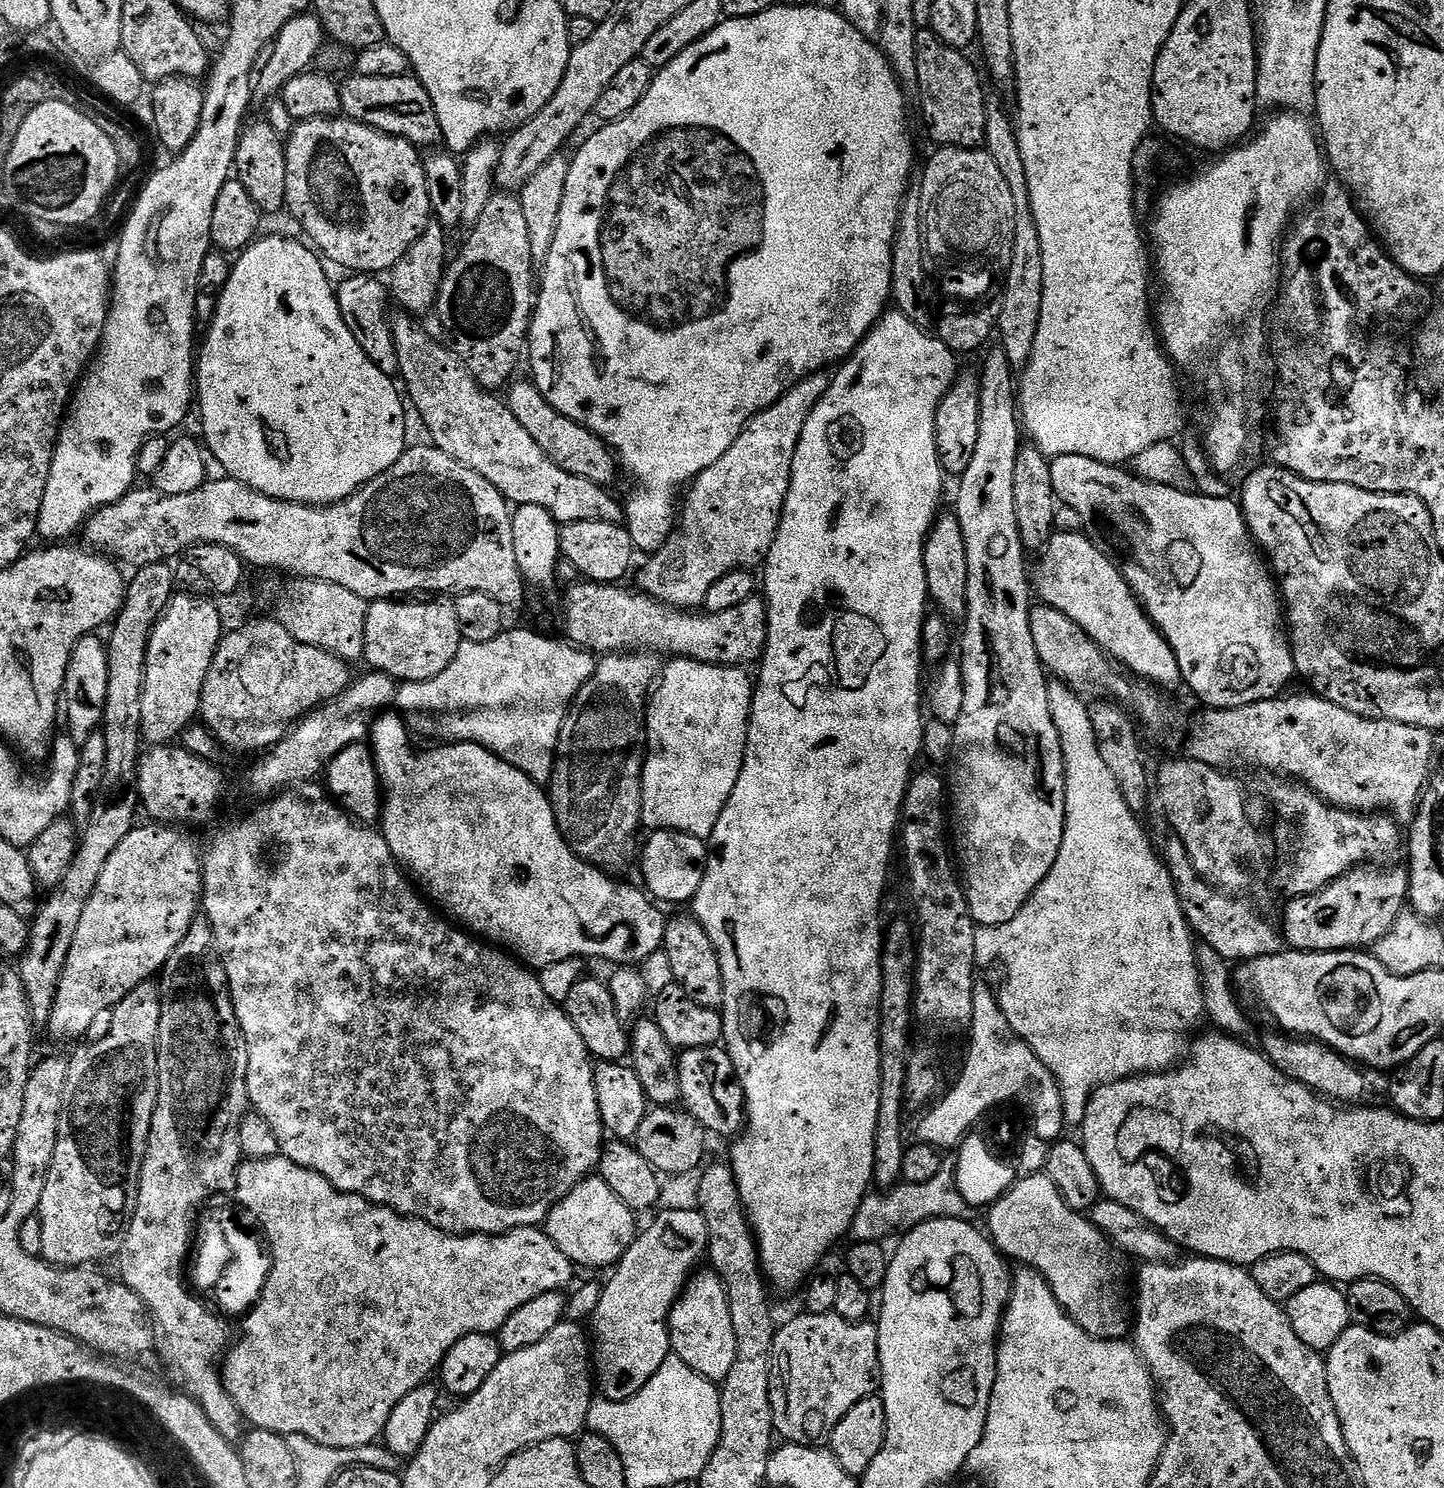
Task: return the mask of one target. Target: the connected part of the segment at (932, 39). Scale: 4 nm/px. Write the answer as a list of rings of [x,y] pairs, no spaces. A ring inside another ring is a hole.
[[[930,30],[916,33],[916,65],[920,92],[920,112],[924,115],[924,128],[936,146],[946,148],[980,148],[984,143],[984,130],[988,107],[984,90],[980,86],[981,73],[967,60],[959,48],[946,46]]]

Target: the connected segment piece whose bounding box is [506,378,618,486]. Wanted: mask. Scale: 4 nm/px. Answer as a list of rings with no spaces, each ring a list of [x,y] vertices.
[[[513,379],[506,388],[507,406],[514,414],[514,418],[518,418],[522,430],[526,430],[526,434],[530,434],[530,438],[534,438],[538,446],[542,446],[542,454],[546,454],[546,458],[550,458],[554,466],[566,470],[566,474],[586,478],[586,482],[611,485],[611,480],[615,478],[616,472],[618,473],[618,461],[603,438],[554,410],[554,406],[546,402],[546,398],[537,390],[531,379],[515,380]]]

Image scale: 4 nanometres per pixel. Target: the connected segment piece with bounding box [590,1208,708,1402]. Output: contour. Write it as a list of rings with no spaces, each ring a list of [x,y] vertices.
[[[696,1208],[661,1211],[661,1216],[641,1231],[633,1240],[632,1245],[624,1252],[620,1263],[611,1269],[612,1277],[600,1289],[600,1301],[590,1317],[590,1364],[594,1369],[594,1384],[604,1395],[608,1402],[628,1400],[631,1396],[637,1396],[650,1382],[650,1378],[666,1362],[670,1354],[668,1343],[668,1314],[680,1297],[685,1284],[693,1275],[695,1266],[699,1260],[705,1259],[708,1250],[708,1235],[706,1234],[706,1222],[702,1214]]]

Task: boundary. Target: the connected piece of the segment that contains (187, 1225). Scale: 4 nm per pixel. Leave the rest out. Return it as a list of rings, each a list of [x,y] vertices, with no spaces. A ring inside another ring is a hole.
[[[198,918],[192,923],[190,930],[186,930],[186,938],[178,942],[174,954],[170,954],[170,958],[158,973],[158,987],[158,1095],[150,1126],[150,1138],[140,1167],[136,1208],[126,1225],[128,1233],[125,1234],[124,1245],[120,1248],[118,1276],[148,1307],[150,1319],[159,1332],[158,1352],[160,1348],[160,1356],[168,1367],[167,1379],[171,1387],[193,1399],[214,1424],[214,1430],[218,1430],[218,1434],[236,1442],[242,1436],[242,1413],[232,1395],[224,1389],[222,1372],[217,1367],[218,1361],[225,1355],[230,1344],[228,1328],[202,1301],[195,1300],[200,1298],[193,1295],[186,1283],[186,1265],[189,1263],[190,1249],[194,1244],[192,1223],[198,1220],[198,1213],[211,1196],[216,1196],[219,1192],[231,1193],[235,1189],[236,1173],[242,1163],[239,1126],[244,1116],[250,1112],[248,1047],[238,1018],[234,1014],[232,995],[228,993],[226,970],[220,960],[220,953],[216,950],[216,939],[207,918]]]

